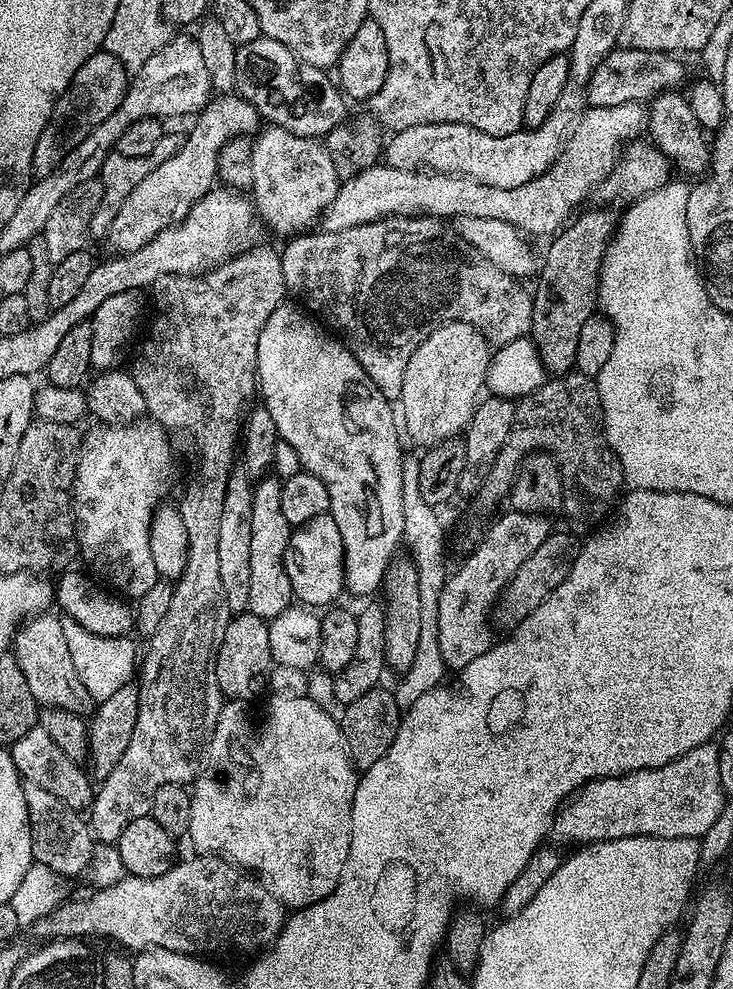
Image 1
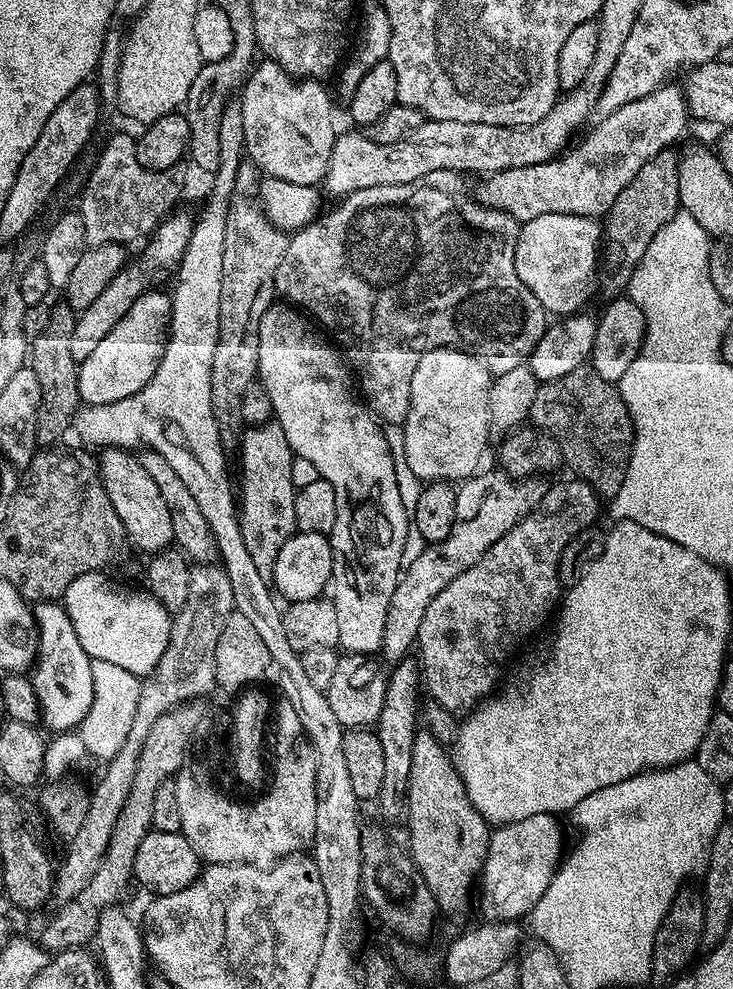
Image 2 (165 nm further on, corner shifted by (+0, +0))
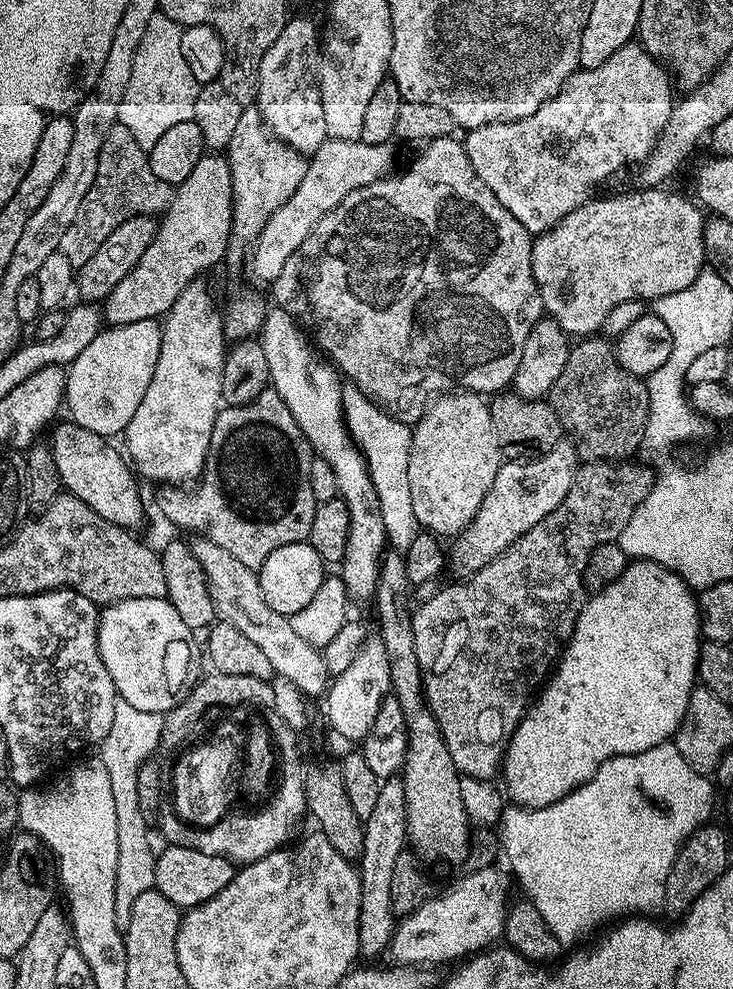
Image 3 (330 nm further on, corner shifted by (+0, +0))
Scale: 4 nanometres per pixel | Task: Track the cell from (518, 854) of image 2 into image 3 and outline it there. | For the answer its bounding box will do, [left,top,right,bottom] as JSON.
[387,867,510,966]

